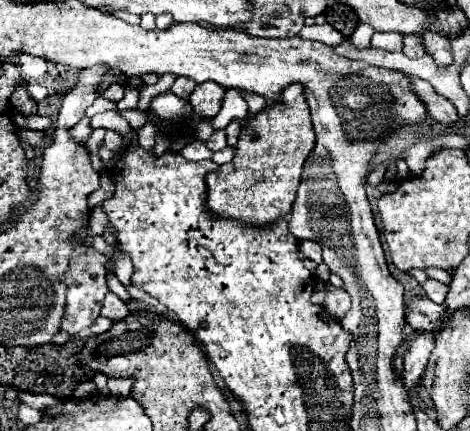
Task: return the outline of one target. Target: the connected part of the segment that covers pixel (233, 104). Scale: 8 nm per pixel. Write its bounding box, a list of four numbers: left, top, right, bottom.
[212,88,246,130]

